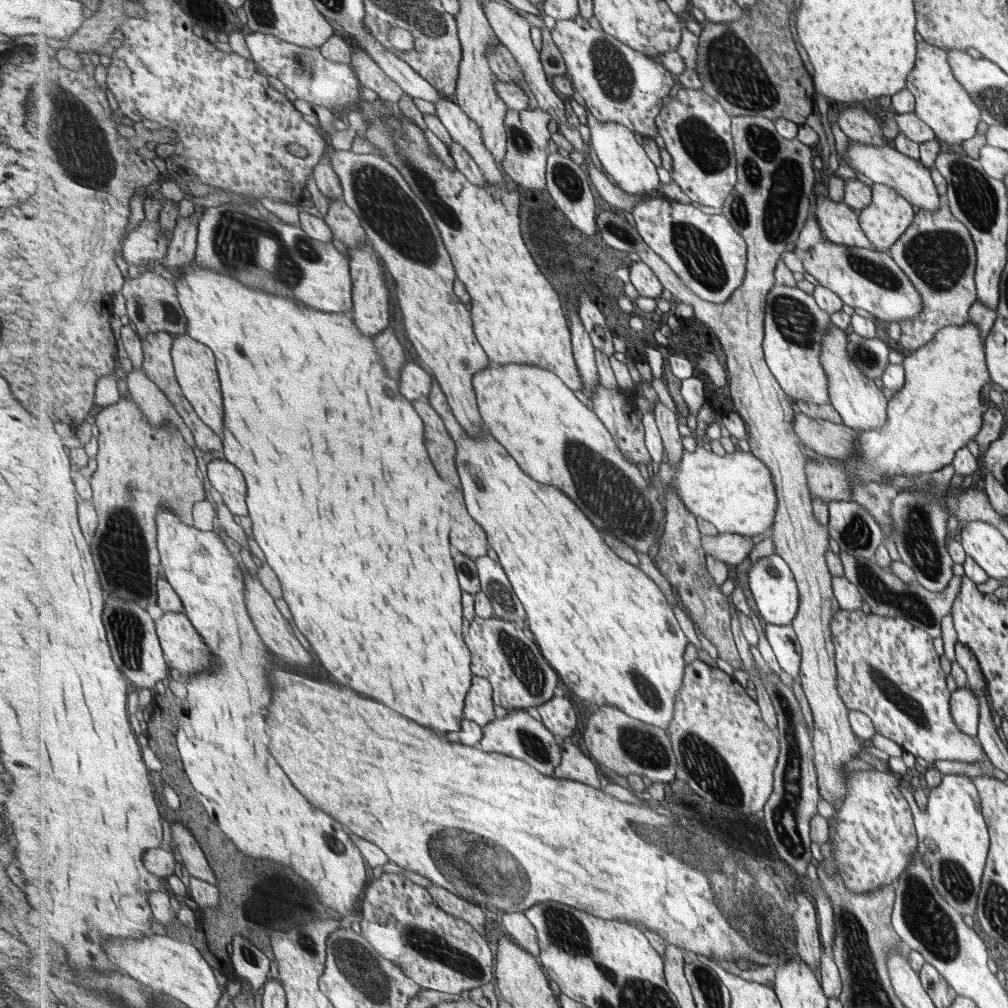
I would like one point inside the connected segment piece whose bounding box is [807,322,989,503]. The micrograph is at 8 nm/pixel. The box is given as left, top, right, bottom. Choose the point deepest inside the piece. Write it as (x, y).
(937, 411)

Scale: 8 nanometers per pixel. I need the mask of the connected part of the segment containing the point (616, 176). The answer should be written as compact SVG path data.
M589 114L587 127L590 130L592 148L603 170L612 176L616 184L629 194L645 194L655 190L659 192L662 185L657 166L647 156L643 144L629 128L617 122L601 122L595 115Z

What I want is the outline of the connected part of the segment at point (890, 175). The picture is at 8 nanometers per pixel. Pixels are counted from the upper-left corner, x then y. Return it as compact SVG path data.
M849 139L847 158L844 156L841 156L841 158L855 172L868 177L873 183L886 184L894 188L915 208L938 210L940 203L943 203L943 198L937 193L933 181L931 181L930 169L925 168L919 160L913 160L912 157L905 156L904 153L898 153L895 148L852 142Z

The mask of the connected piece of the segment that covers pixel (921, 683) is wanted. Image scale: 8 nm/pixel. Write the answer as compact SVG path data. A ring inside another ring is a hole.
M868 609L837 612L832 623L836 644L837 668L840 672L840 693L845 704L852 710L867 713L881 736L898 744L902 752L923 758L927 763L934 760L969 762L989 761L980 742L960 731L950 713L949 690L945 688L945 674L939 666L939 656L932 638L923 628L904 619L881 617Z

